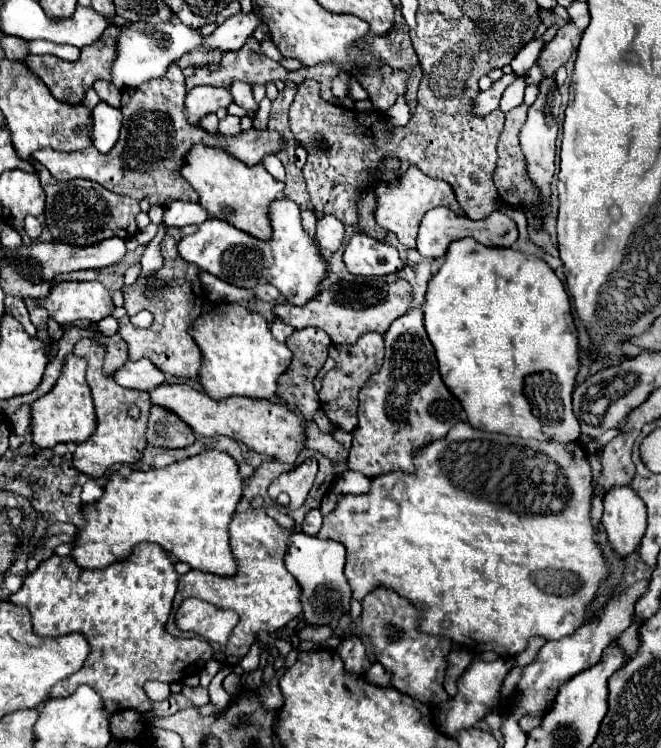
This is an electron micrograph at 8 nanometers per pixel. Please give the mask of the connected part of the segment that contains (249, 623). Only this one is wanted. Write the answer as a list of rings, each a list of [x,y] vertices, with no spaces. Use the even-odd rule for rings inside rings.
[[[278,460],[264,462],[250,482],[244,488],[242,500],[236,508],[234,520],[230,522],[230,546],[234,546],[234,558],[238,562],[238,572],[232,578],[220,578],[210,572],[200,572],[200,570],[190,570],[188,574],[180,576],[180,586],[178,594],[174,600],[174,612],[186,598],[202,598],[222,610],[236,610],[240,616],[240,622],[236,630],[232,632],[230,640],[226,646],[216,646],[214,658],[224,664],[224,666],[236,666],[240,660],[248,654],[254,638],[258,632],[278,632],[282,630],[290,620],[302,616],[302,600],[300,600],[300,584],[290,576],[290,572],[284,566],[284,554],[288,548],[288,538],[292,532],[286,532],[274,520],[266,514],[266,506],[272,504],[274,500],[268,496],[268,486],[272,478],[278,478],[282,472],[288,472],[296,464],[284,464]],[[254,496],[262,496],[264,504],[260,508],[252,506]]]

